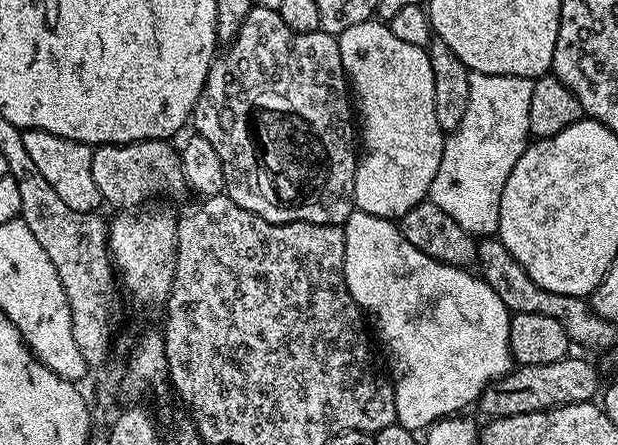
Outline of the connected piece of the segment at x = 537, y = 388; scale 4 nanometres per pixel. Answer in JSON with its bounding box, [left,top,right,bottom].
[476,356,602,419]

